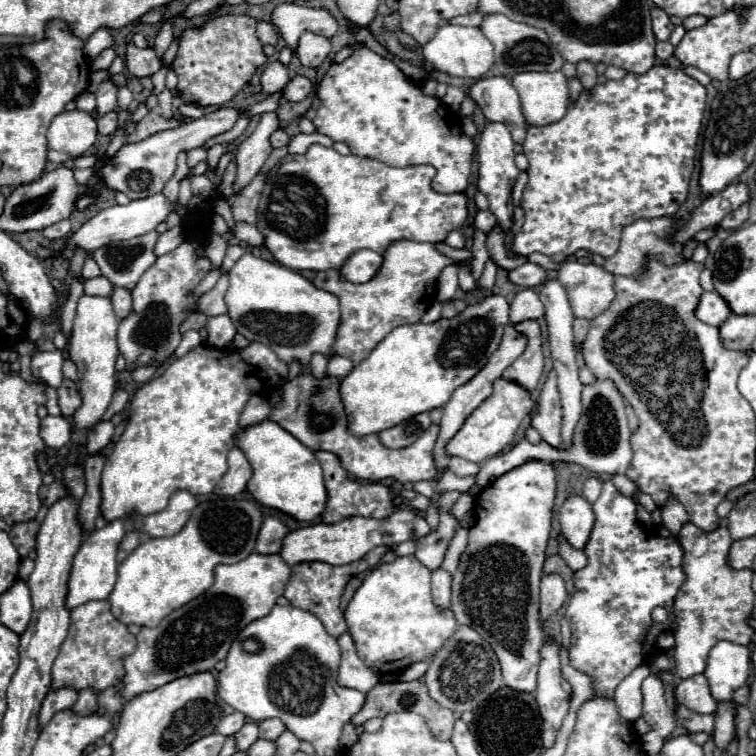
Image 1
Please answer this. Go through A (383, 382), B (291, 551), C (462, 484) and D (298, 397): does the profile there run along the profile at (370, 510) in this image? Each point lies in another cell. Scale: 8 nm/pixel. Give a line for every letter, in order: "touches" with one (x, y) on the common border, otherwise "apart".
A: apart
B: touches (359, 515)
C: apart
D: touches (344, 468)

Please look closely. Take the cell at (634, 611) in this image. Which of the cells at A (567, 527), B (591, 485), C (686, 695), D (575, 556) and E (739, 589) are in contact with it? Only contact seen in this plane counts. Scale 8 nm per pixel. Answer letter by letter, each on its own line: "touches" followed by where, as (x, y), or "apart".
A: touches (592, 526)
B: touches (599, 493)
C: apart
D: touches (587, 561)
E: touches (683, 574)

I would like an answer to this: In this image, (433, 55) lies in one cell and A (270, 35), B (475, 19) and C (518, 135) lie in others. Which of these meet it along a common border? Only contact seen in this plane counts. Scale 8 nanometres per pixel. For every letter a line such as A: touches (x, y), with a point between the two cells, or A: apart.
A: apart
B: touches (463, 25)
C: touches (481, 77)

